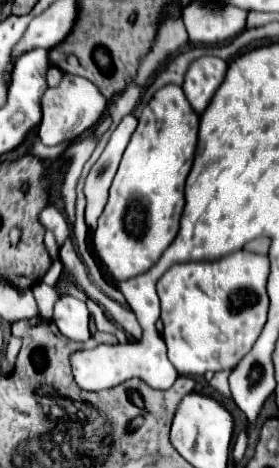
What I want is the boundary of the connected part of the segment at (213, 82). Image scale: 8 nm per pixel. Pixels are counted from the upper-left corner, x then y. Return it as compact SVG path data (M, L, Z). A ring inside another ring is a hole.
M199 57L185 73L183 91L191 103L191 107L199 113L205 111L211 97L215 95L217 87L221 85L227 71L227 61L219 57Z

